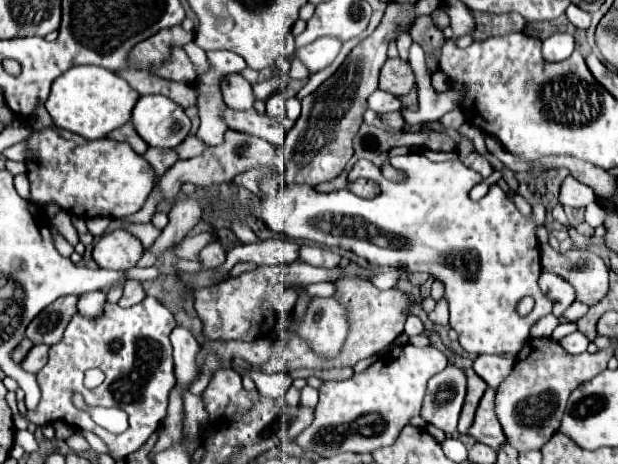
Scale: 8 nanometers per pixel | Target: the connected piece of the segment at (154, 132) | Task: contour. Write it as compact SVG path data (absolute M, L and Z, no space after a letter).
M164 95L140 97L132 111L132 123L148 147L172 149L190 133L190 119L184 109Z

